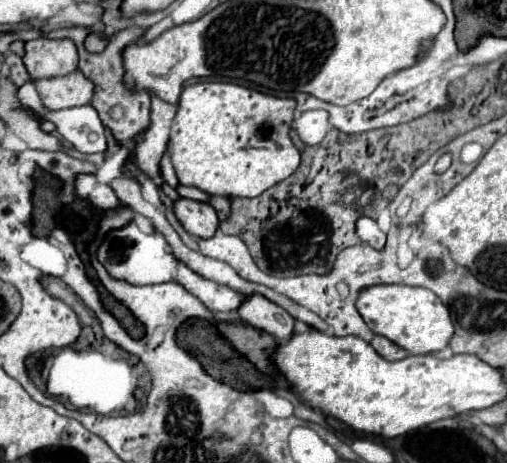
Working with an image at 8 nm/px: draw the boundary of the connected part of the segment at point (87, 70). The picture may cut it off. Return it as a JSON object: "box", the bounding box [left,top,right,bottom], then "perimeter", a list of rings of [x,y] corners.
{"box":[49,27,151,163],"perimeter":[[[69,27],[69,29],[55,29],[49,33],[49,39],[71,39],[77,45],[79,51],[79,71],[95,85],[93,89],[93,99],[91,105],[97,109],[103,125],[107,129],[111,129],[115,141],[129,149],[129,161],[133,163],[133,135],[141,135],[141,131],[145,131],[145,127],[149,127],[149,107],[151,107],[151,95],[147,91],[131,91],[125,83],[123,83],[123,61],[121,61],[121,51],[129,45],[135,43],[139,39],[139,35],[143,33],[143,29],[139,27],[131,27],[119,33],[113,33],[109,37],[109,45],[103,53],[89,53],[83,47],[83,39],[87,35],[87,29],[83,27]]]}

